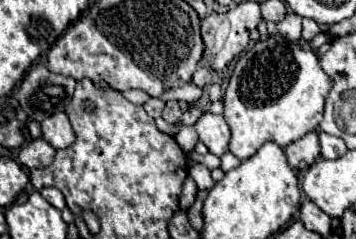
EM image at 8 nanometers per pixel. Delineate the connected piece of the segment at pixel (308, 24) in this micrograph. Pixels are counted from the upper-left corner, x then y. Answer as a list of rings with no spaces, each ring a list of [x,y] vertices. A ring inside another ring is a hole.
[[[303,19],[303,39],[305,41],[311,41],[319,33],[321,33],[321,27],[313,19]]]

